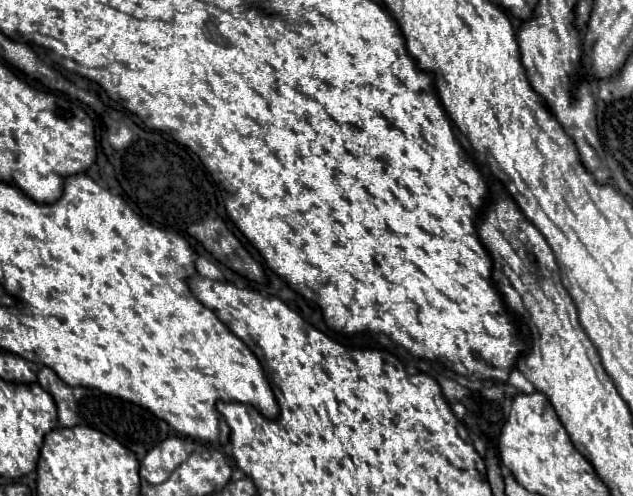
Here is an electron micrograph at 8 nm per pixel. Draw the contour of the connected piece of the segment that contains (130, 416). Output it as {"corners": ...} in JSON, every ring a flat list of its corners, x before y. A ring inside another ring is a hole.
{"corners":[[43,366,37,372,37,382,53,396,55,404,57,404,57,412,59,412,59,422,63,426,89,426,95,430,101,430,103,434,119,440,123,446,127,446,131,452,137,454,137,458,141,460,153,446,161,444,167,434,169,434,169,424,165,420,159,420,157,416,153,416,149,410,125,402,121,398,103,394,101,390,95,388,83,388,83,386,69,386,65,384,51,368]]}

